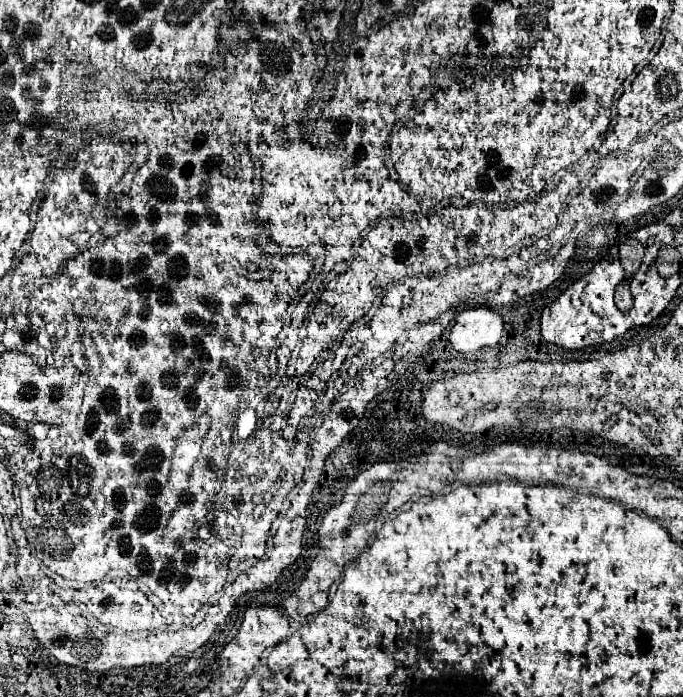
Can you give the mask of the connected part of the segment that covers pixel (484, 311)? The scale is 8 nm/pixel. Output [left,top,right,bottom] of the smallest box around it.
[450,307,504,353]

